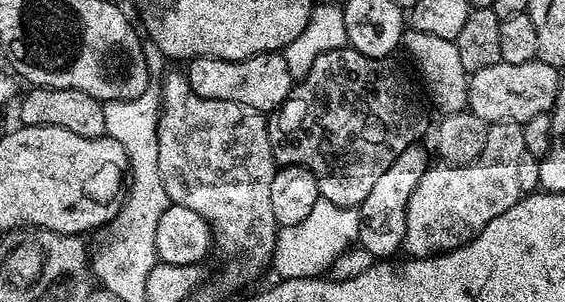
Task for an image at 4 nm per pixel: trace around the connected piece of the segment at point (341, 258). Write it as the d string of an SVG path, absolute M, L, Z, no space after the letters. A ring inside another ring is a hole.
M318 199L316 206L312 206L312 214L308 214L308 218L304 218L304 222L300 222L296 226L279 228L272 261L275 277L278 280L308 278L309 276L321 277L323 274L329 273L326 271L333 264L332 276L336 280L357 278L358 275L364 274L364 270L368 270L376 263L376 258L361 250L342 252L350 243L353 245L357 241L359 219L358 208L341 208L327 200Z

